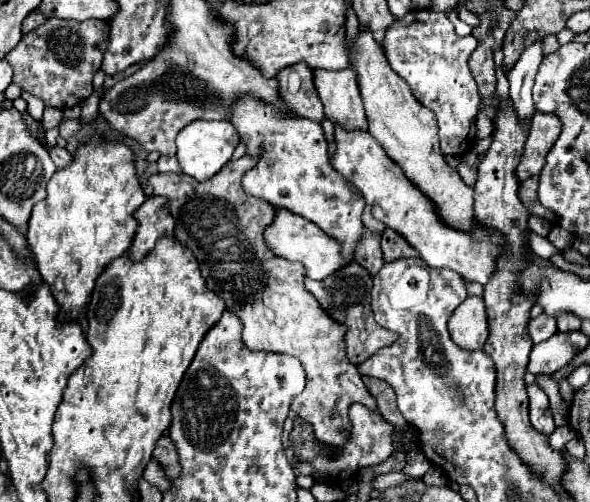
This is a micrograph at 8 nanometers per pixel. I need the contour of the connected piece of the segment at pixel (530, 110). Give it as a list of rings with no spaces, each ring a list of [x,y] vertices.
[[[534,42],[522,52],[520,60],[514,64],[514,68],[508,74],[510,98],[514,104],[516,118],[518,122],[522,122],[522,126],[526,126],[526,122],[530,122],[536,112],[534,100],[532,100],[532,86],[542,58],[544,58],[542,42]]]

